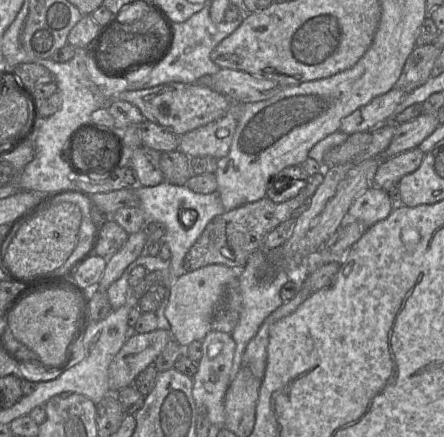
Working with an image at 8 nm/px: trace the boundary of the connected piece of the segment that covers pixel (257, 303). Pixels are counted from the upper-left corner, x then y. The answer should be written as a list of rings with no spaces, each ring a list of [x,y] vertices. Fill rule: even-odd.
[[[261,249],[253,253],[247,260],[243,268],[238,271],[238,280],[240,285],[240,290],[242,294],[242,311],[240,314],[240,319],[235,329],[231,333],[232,338],[236,343],[235,354],[233,359],[233,365],[230,372],[230,383],[233,381],[242,367],[242,358],[244,351],[250,342],[250,340],[257,334],[260,326],[264,320],[273,313],[278,307],[280,307],[284,302],[280,297],[280,291],[282,287],[296,277],[295,273],[288,272],[287,270],[281,270],[274,280],[270,283],[263,283],[256,278],[256,272],[259,267],[266,260],[267,251]]]

